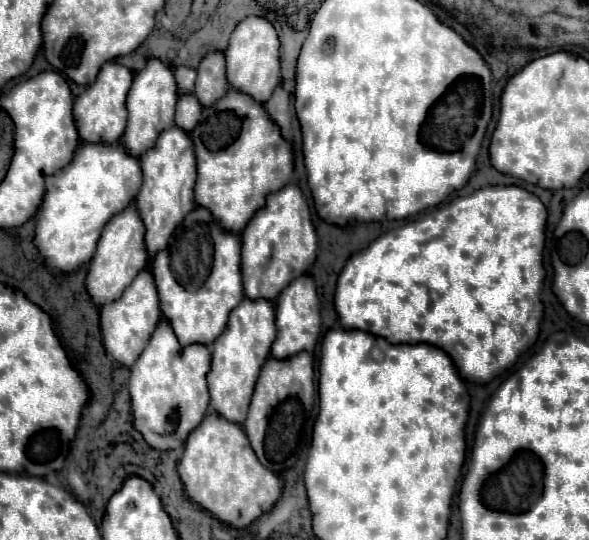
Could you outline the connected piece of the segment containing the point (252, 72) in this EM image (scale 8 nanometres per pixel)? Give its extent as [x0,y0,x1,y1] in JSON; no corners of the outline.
[225,17,281,103]

